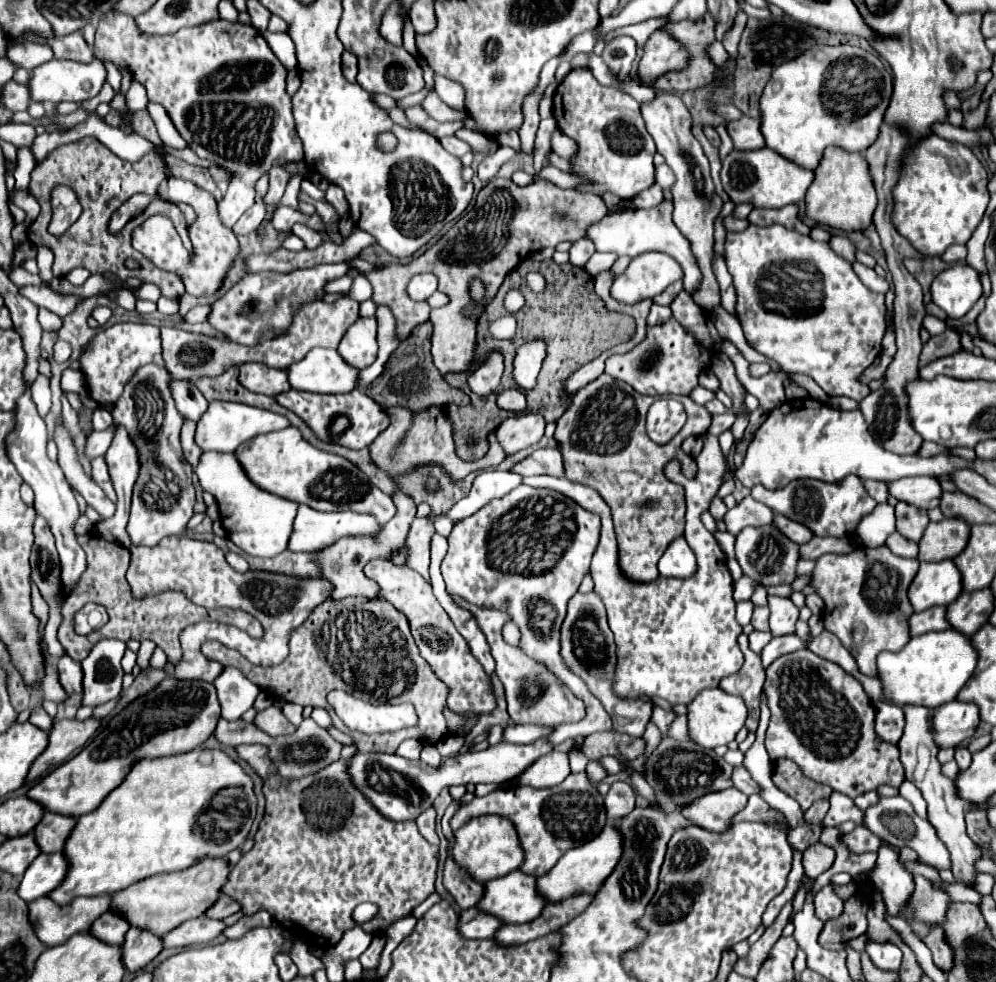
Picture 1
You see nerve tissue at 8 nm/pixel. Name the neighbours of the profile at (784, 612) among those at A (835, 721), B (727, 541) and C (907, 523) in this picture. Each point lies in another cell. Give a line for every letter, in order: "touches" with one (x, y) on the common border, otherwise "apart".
A: apart
B: apart
C: apart

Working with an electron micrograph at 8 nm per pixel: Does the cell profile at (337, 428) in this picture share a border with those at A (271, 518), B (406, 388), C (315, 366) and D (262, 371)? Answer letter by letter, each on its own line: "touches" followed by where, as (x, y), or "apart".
A: apart
B: touches (373, 399)
C: touches (324, 393)
D: touches (282, 392)

